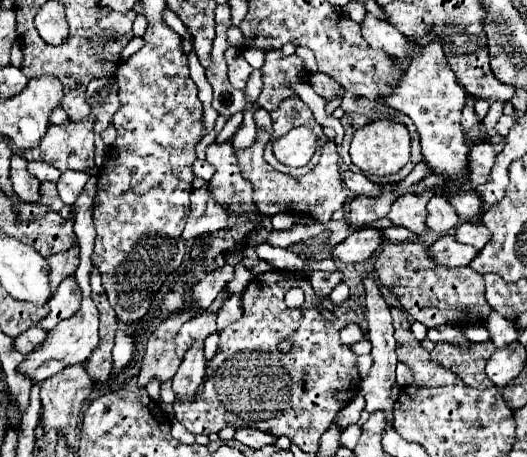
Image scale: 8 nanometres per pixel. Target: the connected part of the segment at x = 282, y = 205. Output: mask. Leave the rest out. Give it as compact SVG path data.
M258 108L254 112L254 120L258 126L258 138L256 144L246 148L246 150L238 150L238 166L242 170L242 176L254 186L254 204L258 206L258 210L266 216L278 214L278 212L286 212L286 214L298 214L298 216L312 216L318 222L328 222L332 218L332 214L336 210L340 210L346 204L346 186L342 182L342 174L338 168L338 150L336 144L332 140L328 140L322 146L322 156L320 162L304 176L290 176L290 174L282 174L278 170L274 170L264 158L264 146L270 140L272 134L272 122L270 122L270 114L264 108Z

